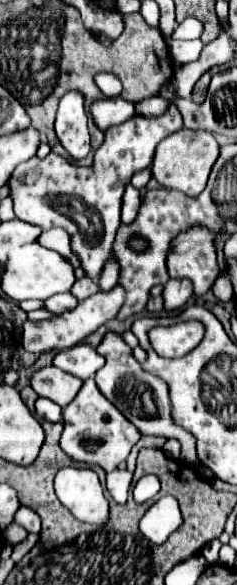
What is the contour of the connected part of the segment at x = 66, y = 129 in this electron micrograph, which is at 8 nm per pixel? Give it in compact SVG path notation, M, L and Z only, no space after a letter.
M70 91L60 99L56 115L56 135L64 149L74 159L82 159L92 151L88 133L88 115L84 111L82 93Z

